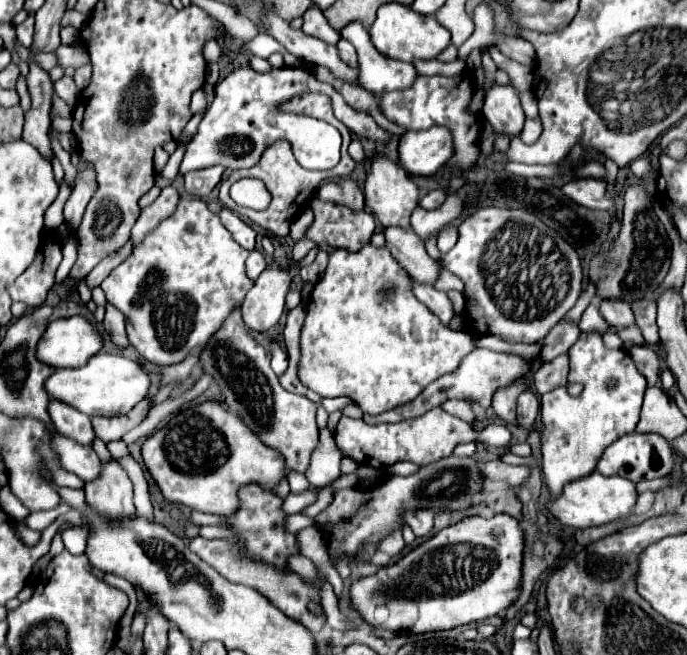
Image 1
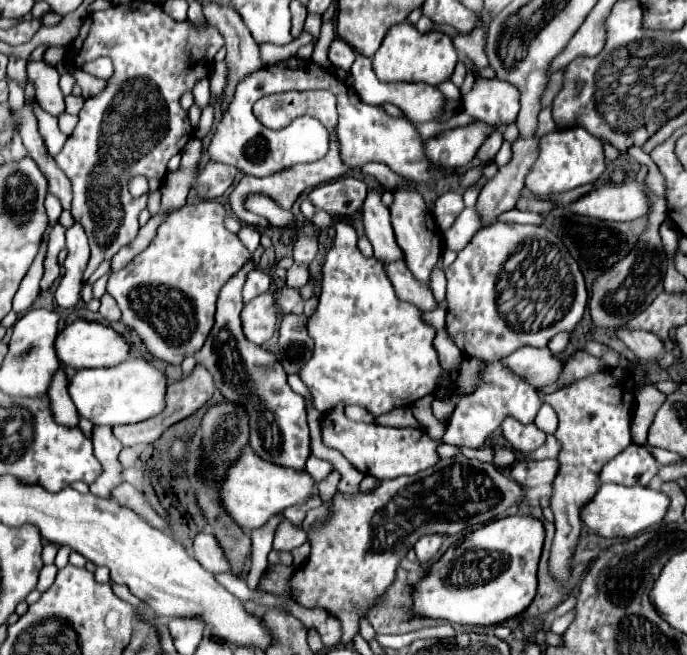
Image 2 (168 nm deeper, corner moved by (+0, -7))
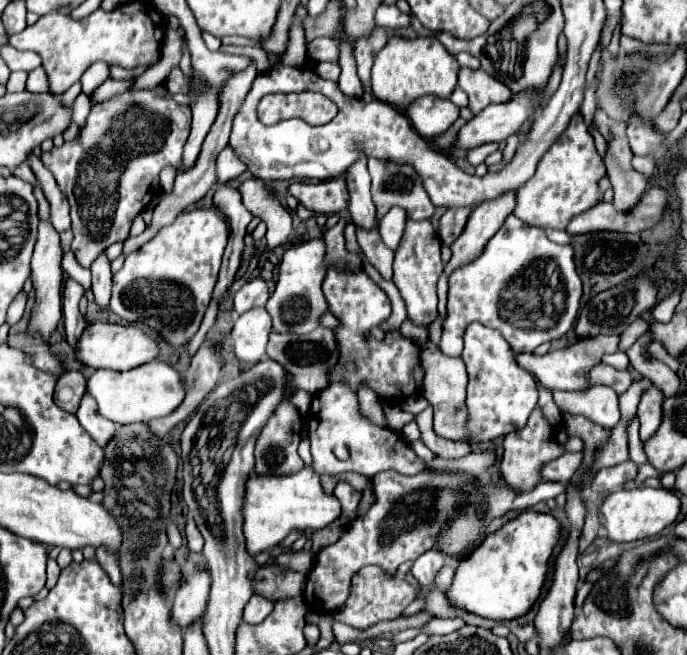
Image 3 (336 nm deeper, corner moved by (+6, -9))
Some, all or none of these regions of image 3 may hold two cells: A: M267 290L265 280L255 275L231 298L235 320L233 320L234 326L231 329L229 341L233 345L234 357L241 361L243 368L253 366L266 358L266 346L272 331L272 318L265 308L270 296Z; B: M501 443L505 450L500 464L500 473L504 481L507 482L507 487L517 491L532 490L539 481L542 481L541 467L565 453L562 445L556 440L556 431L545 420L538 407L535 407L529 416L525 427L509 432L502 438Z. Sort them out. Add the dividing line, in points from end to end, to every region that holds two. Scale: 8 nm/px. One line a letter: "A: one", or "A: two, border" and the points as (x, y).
A: two, border (264, 307), (255, 306), (235, 316)
B: one

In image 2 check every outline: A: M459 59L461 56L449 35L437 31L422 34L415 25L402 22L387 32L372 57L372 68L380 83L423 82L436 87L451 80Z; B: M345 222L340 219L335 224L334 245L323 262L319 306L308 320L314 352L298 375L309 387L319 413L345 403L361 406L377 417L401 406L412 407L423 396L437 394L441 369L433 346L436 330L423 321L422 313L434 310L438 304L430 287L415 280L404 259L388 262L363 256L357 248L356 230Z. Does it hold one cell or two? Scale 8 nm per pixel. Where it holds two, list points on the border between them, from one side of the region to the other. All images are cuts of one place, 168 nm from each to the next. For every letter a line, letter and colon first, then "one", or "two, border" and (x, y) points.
A: one
B: two, border (382, 261), (383, 271), (394, 293), (401, 300), (412, 303), (422, 312)

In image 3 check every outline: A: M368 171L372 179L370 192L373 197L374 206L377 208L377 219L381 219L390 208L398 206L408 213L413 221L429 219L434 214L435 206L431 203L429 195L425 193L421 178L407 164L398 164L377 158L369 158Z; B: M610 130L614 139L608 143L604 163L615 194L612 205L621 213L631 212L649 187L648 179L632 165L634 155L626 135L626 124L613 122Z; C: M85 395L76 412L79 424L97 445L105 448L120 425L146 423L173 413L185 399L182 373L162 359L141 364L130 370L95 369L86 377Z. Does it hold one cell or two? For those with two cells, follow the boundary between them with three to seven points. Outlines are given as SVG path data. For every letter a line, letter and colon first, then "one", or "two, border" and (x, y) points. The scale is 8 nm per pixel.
A: one
B: one
C: two, border (85, 393), (94, 400), (96, 409), (118, 426)

